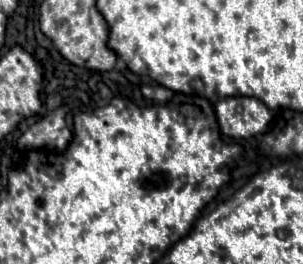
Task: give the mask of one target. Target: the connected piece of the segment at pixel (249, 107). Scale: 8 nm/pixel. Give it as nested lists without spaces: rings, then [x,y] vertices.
[[[248,96],[222,98],[215,105],[215,113],[221,133],[234,140],[264,134],[274,121],[272,111],[264,102]]]

